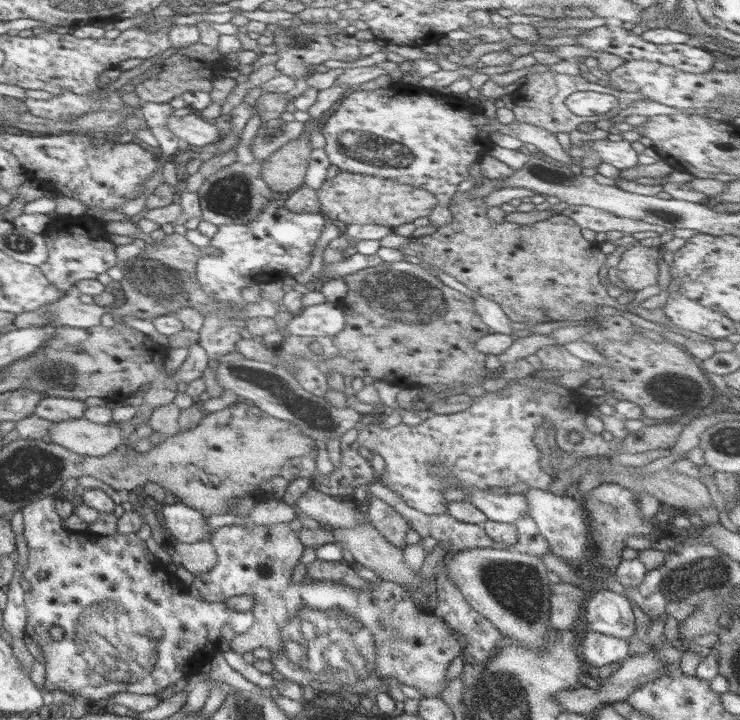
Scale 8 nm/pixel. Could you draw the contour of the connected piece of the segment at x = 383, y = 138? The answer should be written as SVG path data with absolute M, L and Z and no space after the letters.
M357 88L350 95L343 96L340 104L327 121L319 128L324 136L325 147L322 149L328 157L328 162L341 171L352 173L355 170L361 175L372 175L381 179L391 180L398 184L429 192L436 199L433 213L427 215L431 226L440 228L451 222L453 216L448 211L449 201L456 194L457 185L469 179L469 169L478 159L486 155L491 148L491 134L505 134L519 140L523 145L530 147L552 160L567 164L573 159L563 152L554 134L542 128L527 123L501 124L497 119L489 119L481 112L479 106L465 102L463 97L432 96L427 94L407 94L403 88L395 90L386 88L363 90Z

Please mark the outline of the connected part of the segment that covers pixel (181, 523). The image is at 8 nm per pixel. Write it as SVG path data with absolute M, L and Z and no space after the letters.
M183 503L160 505L164 528L170 534L170 540L177 540L183 544L195 541L209 540L211 531L205 525L206 518L202 514Z

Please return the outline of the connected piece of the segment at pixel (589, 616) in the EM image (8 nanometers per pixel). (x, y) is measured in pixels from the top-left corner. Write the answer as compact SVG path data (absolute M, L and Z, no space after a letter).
M608 590L596 591L585 604L585 622L590 632L629 640L635 622L628 598Z

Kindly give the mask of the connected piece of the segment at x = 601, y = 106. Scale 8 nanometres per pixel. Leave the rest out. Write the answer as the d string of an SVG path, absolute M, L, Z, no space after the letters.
M577 91L571 93L564 102L565 106L575 115L587 117L589 114L603 114L618 105L616 98L607 93Z

